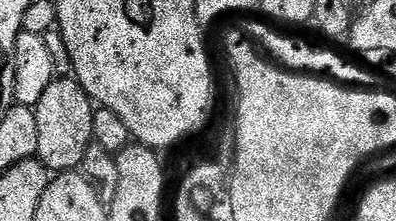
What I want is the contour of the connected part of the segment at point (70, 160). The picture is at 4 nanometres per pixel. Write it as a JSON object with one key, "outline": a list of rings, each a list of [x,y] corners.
{"outline":[[[57,77],[46,87],[42,99],[35,105],[38,119],[38,151],[36,157],[53,174],[79,170],[84,163],[86,151],[94,143],[94,115],[96,109],[88,93],[72,77]]]}

